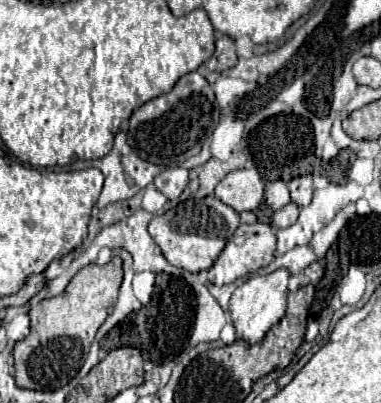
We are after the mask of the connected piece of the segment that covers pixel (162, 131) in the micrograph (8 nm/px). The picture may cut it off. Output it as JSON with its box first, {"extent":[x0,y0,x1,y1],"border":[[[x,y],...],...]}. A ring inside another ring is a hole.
{"extent":[127,72,215,166],"border":[[[189,72],[179,78],[179,82],[169,94],[153,98],[133,112],[127,130],[127,142],[147,162],[159,166],[181,164],[187,158],[199,154],[203,142],[211,136],[213,104],[215,94],[209,82],[199,72]]]}

